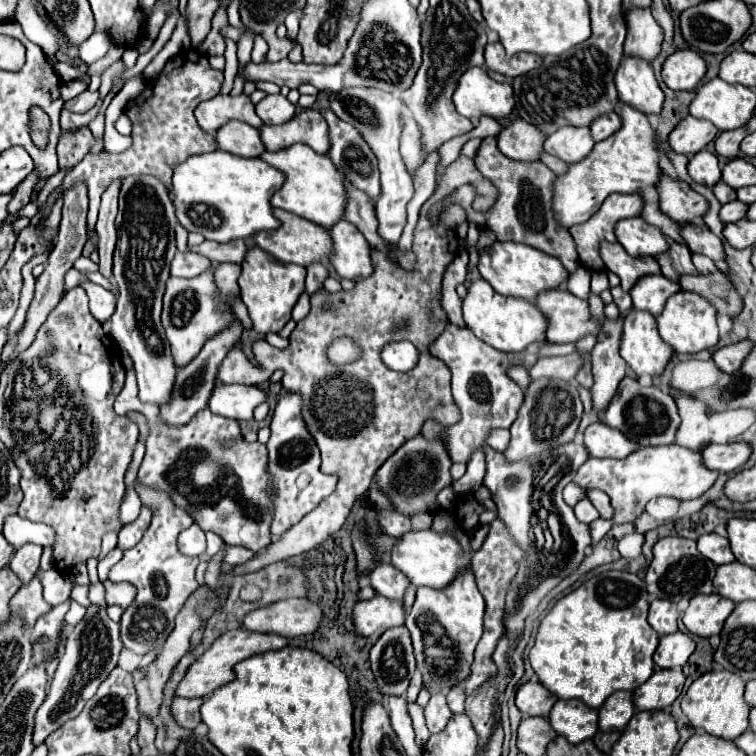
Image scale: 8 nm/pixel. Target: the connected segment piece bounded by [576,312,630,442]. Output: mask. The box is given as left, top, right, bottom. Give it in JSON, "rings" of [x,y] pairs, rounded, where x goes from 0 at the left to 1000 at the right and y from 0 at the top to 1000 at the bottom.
{"rings":[[[823,413],[815,423],[802,423],[796,431],[796,442],[791,444],[788,458],[783,460],[783,492],[786,492],[786,511],[783,511],[783,532],[786,542],[780,548],[770,550],[762,585],[770,582],[772,569],[780,563],[780,558],[791,558],[791,545],[799,542],[812,519],[817,516],[820,503],[828,497],[828,476],[823,476],[817,466],[820,444],[823,444],[823,421],[833,413]]]}

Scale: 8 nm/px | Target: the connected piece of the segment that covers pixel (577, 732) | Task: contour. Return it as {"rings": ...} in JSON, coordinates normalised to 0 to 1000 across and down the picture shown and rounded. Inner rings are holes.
{"rings":[[[738,926],[725,952],[757,984],[783,976],[791,966],[791,939],[775,934],[770,926]]]}

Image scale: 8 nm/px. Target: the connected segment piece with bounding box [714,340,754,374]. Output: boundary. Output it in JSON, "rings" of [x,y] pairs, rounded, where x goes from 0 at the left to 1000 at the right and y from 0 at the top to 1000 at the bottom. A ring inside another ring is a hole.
{"rings":[[[984,450],[984,452],[976,452],[976,455],[966,455],[966,458],[944,466],[944,479],[950,481],[950,487],[955,492],[971,495],[981,484],[981,476],[987,476],[987,468],[992,466],[992,460],[997,460],[997,452],[992,452],[992,450]]]}

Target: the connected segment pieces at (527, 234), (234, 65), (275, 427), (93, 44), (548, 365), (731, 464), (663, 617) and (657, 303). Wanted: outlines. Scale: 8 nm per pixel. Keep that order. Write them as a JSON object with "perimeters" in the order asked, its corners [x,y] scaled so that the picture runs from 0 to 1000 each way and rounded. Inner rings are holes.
{"perimeters":[[[[638,185],[635,198],[630,204],[630,222],[643,233],[659,251],[659,267],[651,272],[648,280],[635,283],[624,278],[624,269],[628,262],[628,251],[623,246],[611,246],[601,251],[590,265],[574,270],[569,275],[566,291],[577,296],[582,291],[582,283],[587,280],[590,272],[595,270],[608,270],[616,280],[616,291],[627,294],[635,304],[648,304],[656,310],[659,320],[688,320],[696,325],[704,325],[709,331],[717,331],[728,339],[735,339],[746,354],[757,362],[765,354],[765,336],[759,328],[759,317],[749,302],[743,302],[733,291],[733,280],[728,280],[728,243],[733,243],[733,228],[706,228],[704,217],[688,217],[683,212],[669,209],[659,193],[656,185]]],[[[299,53],[299,90],[296,90],[296,111],[291,116],[291,124],[304,124],[310,101],[315,95],[315,77],[312,77],[312,56]]],[[[376,521],[370,524],[357,561],[360,577],[354,582],[354,624],[360,630],[362,643],[362,690],[360,690],[360,706],[373,706],[384,696],[394,693],[410,675],[415,675],[434,653],[442,651],[447,630],[442,627],[426,627],[423,624],[423,595],[410,577],[402,556],[399,556],[399,524],[394,521]]],[[[124,42],[124,45],[106,61],[106,79],[119,87],[119,85],[124,85],[127,79],[132,79],[148,61],[151,61],[151,56],[148,56],[148,50],[146,50],[143,45]]],[[[757,466],[751,471],[733,471],[733,474],[714,474],[701,487],[701,500],[741,500],[741,503],[757,503],[765,489],[772,484],[772,474],[765,466]]],[[[987,585],[968,587],[939,587],[929,595],[931,614],[950,624],[974,624],[992,606],[995,593]]],[[[865,794],[860,799],[860,810],[857,810],[857,825],[873,839],[889,839],[897,833],[894,828],[897,823],[897,807],[894,799],[886,794]]],[[[852,365],[833,384],[833,392],[836,392],[841,410],[854,410],[862,418],[870,418],[881,402],[881,397],[897,384],[899,384],[899,378],[878,365]]]]}

